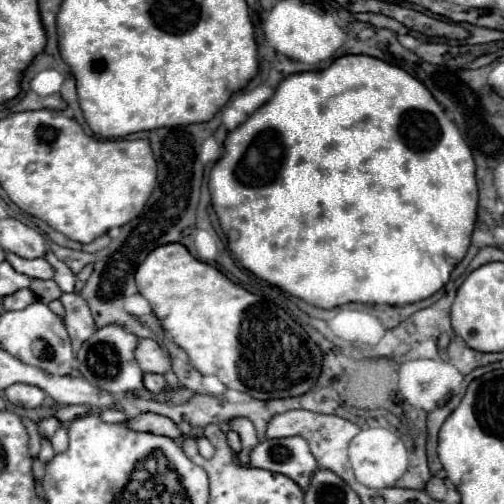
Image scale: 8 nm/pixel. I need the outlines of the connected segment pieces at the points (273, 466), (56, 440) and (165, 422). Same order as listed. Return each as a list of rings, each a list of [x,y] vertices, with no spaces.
[[[300,436],[260,442],[250,454],[250,466],[284,474],[302,490],[310,486],[310,480],[318,470],[318,462],[310,452],[308,442]]]
[[[58,428],[50,442],[52,442],[56,454],[58,454],[58,452],[64,452],[64,450],[68,448],[68,432],[66,432],[66,428]]]
[[[140,414],[138,418],[130,418],[126,422],[126,426],[132,430],[138,430],[138,432],[152,432],[152,434],[168,436],[168,438],[184,436],[176,422],[172,422],[170,418],[160,416],[160,414]]]

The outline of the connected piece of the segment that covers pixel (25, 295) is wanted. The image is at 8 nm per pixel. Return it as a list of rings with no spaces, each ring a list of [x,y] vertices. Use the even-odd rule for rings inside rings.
[[[22,288],[10,296],[4,296],[4,308],[6,310],[22,310],[26,308],[28,304],[32,304],[36,300],[36,296],[32,294],[32,290],[28,288]]]

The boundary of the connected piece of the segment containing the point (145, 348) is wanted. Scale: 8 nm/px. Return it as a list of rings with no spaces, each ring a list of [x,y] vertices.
[[[152,338],[140,340],[136,348],[136,360],[144,372],[154,372],[154,374],[166,374],[172,364],[170,356],[160,348],[160,344]]]

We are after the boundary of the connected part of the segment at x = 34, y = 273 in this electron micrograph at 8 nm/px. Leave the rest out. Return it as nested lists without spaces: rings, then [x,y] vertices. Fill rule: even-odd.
[[[6,254],[6,260],[12,264],[12,268],[16,268],[18,272],[26,274],[28,278],[40,278],[40,280],[50,280],[54,274],[52,274],[52,266],[44,260],[44,258],[32,258],[32,260],[26,260],[26,258],[20,258],[16,254]]]

